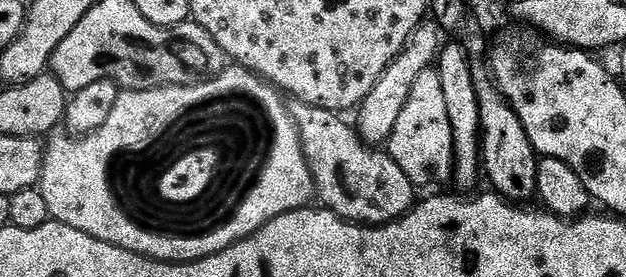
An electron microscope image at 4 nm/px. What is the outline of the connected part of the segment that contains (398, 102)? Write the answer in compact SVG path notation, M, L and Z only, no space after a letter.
M432 19L422 21L415 27L415 31L411 31L403 51L399 51L399 55L389 64L387 71L383 71L383 75L379 75L379 83L375 83L375 87L371 87L367 99L361 101L355 113L357 116L356 131L366 145L388 146L389 137L395 131L395 123L399 123L399 115L415 87L415 79L419 79L419 75L423 75L423 71L436 62L443 48L441 37L443 38L443 30L436 21Z

